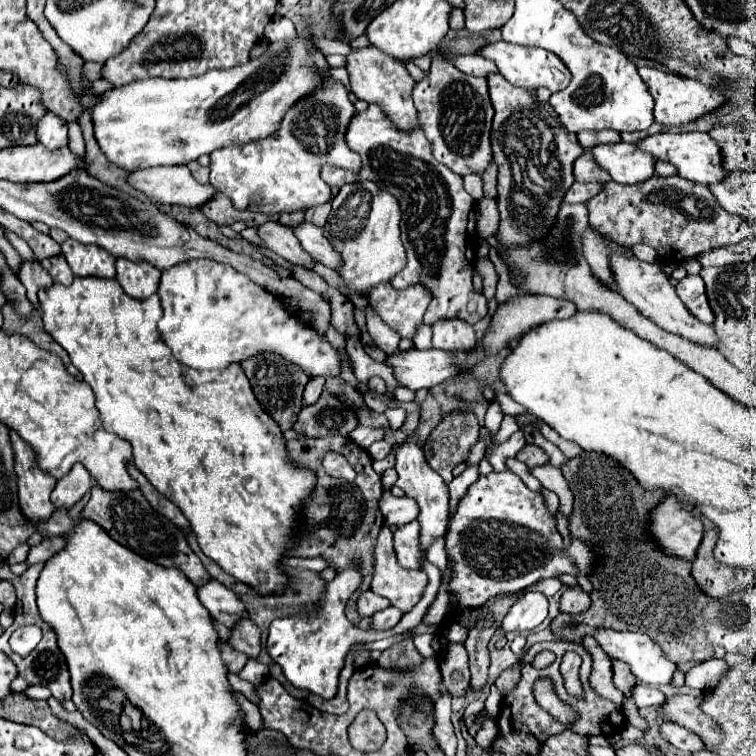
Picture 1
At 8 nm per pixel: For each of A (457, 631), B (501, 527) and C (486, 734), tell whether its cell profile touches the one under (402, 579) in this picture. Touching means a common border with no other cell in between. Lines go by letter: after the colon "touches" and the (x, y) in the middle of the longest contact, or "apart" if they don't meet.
A: apart
B: apart
C: apart

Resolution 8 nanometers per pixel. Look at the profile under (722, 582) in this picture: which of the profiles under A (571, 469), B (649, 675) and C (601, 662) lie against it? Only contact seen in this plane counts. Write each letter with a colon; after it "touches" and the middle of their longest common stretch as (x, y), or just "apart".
A: touches (698, 584)
B: apart
C: apart

